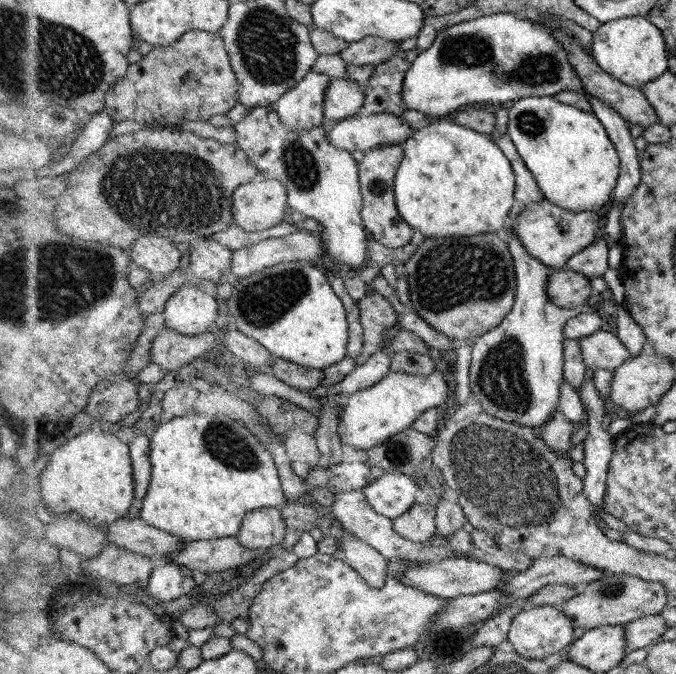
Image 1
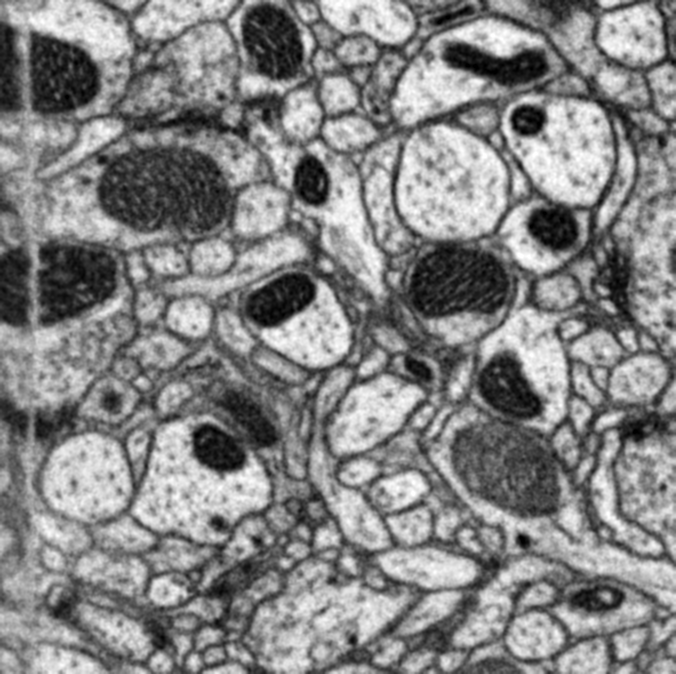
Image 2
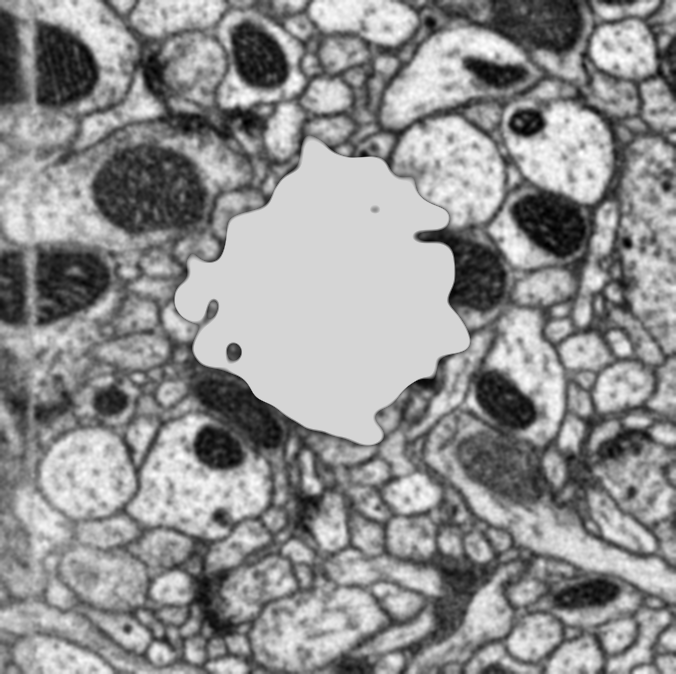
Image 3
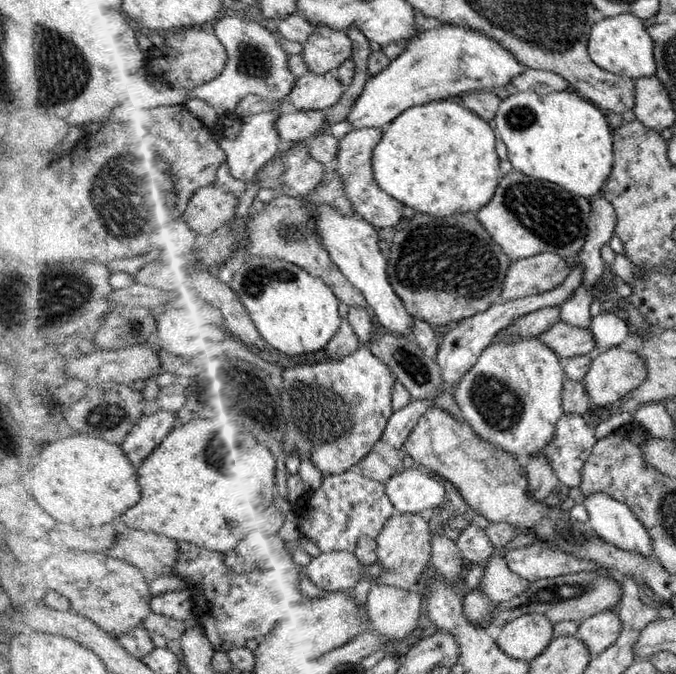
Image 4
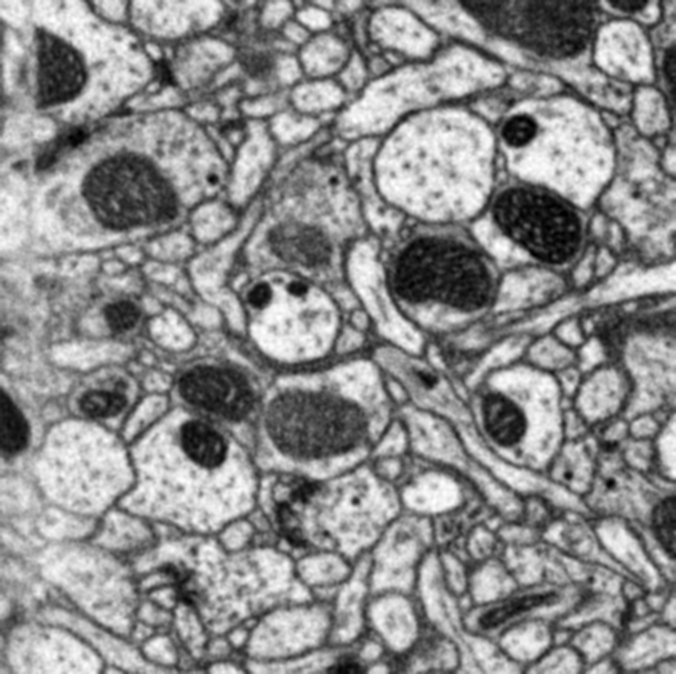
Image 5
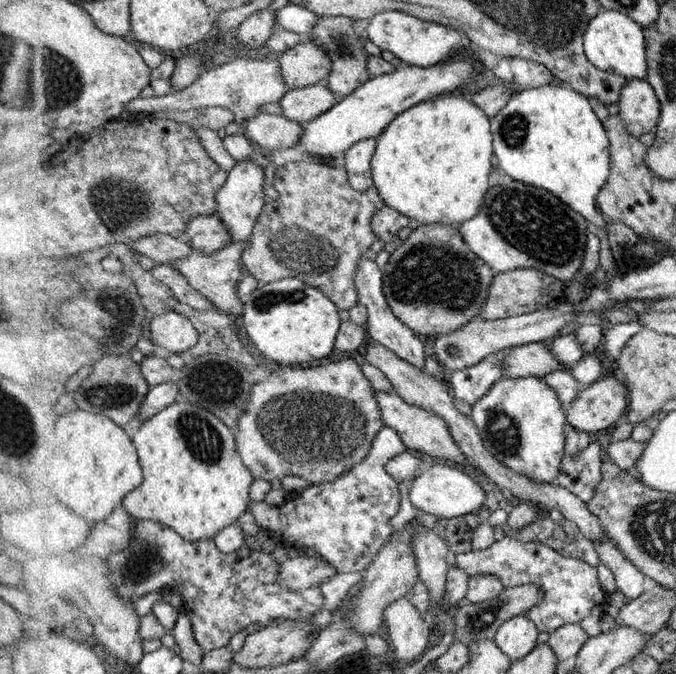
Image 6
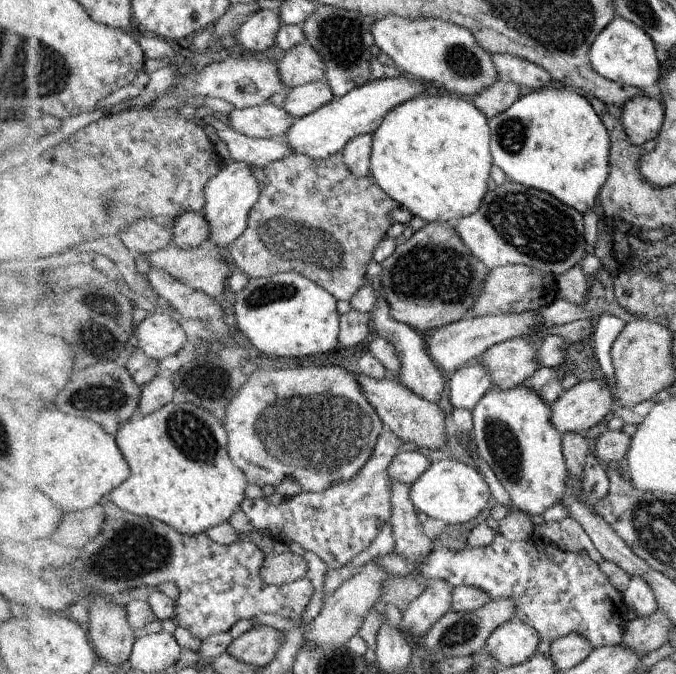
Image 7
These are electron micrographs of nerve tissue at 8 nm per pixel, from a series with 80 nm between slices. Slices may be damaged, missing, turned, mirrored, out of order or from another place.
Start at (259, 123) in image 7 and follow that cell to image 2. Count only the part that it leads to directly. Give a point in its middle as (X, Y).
(347, 134)

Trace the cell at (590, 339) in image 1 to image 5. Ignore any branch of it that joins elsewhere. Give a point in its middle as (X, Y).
(547, 353)

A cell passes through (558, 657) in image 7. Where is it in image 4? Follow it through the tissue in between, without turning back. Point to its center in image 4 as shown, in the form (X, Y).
(601, 631)

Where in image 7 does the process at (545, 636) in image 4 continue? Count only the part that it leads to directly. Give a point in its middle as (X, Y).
(514, 644)

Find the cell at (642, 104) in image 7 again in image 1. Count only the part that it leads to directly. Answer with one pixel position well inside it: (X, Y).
(672, 100)

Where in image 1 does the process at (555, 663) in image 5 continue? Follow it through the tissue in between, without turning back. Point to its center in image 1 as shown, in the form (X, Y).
(602, 650)

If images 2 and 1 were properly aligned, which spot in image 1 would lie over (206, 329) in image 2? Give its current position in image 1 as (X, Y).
(204, 328)

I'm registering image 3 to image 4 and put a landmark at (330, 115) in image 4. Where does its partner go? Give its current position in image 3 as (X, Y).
(337, 121)

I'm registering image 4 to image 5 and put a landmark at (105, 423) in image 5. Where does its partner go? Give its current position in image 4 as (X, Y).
(102, 437)

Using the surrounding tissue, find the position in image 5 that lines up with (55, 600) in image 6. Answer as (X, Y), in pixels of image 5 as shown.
(43, 583)

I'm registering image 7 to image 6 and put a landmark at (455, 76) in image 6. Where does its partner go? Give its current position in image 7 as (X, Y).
(453, 80)

